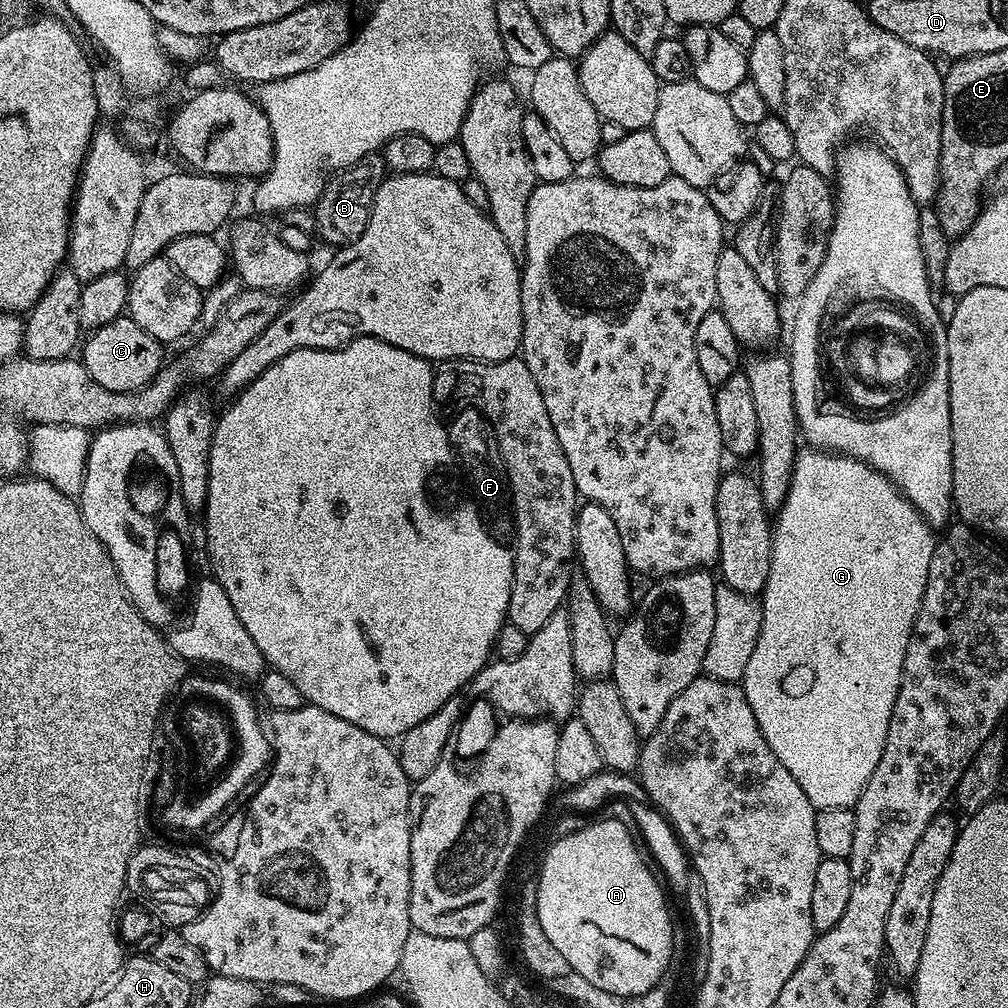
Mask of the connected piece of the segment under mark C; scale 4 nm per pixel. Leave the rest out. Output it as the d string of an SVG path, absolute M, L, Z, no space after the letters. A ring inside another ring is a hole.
M126 314L106 326L95 329L89 336L92 337L89 340L87 337L82 344L82 359L90 378L106 386L106 390L133 392L144 388L160 373L165 363L165 349L160 341L146 334L146 330L142 330L142 326L138 326L138 322L134 322Z

